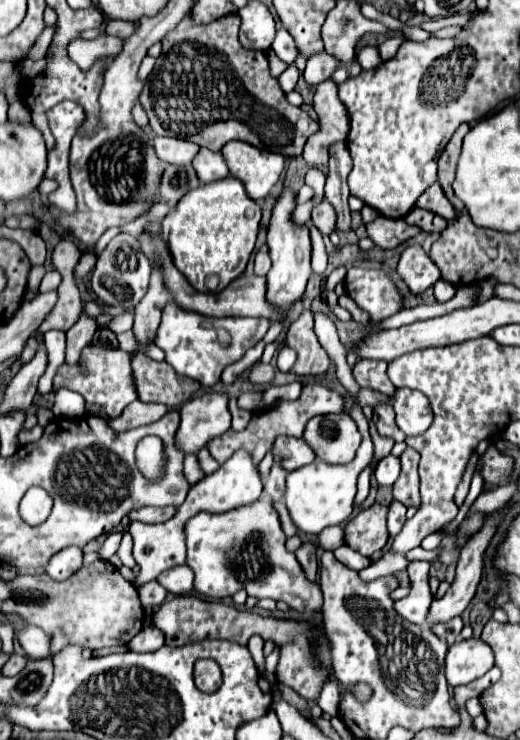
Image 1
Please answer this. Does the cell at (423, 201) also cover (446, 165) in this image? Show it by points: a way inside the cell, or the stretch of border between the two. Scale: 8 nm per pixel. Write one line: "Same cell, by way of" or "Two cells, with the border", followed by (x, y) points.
Two cells, with the border (437, 181), (439, 182), (439, 187), (442, 187), (442, 190), (444, 191), (446, 198), (452, 203), (452, 206), (454, 206), (454, 208), (458, 212)

